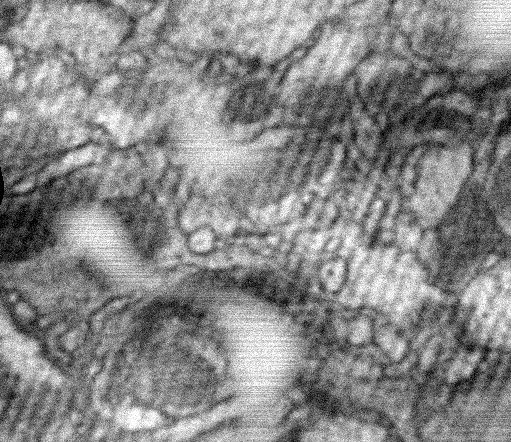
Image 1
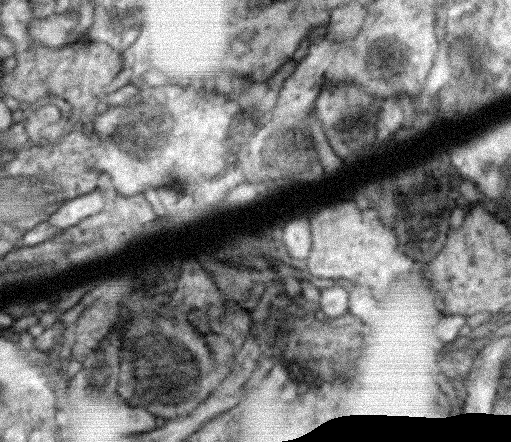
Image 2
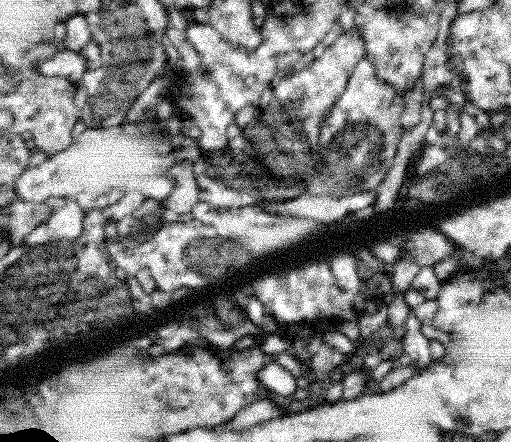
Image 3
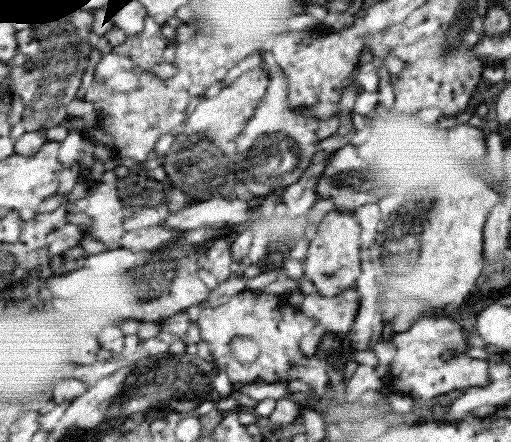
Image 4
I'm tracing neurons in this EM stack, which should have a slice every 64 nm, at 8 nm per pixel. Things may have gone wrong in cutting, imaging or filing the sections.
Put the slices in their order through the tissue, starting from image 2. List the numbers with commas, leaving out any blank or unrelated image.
2, 1, 4, 3

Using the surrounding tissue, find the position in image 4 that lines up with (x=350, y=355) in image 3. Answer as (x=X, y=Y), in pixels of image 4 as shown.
(x=312, y=412)

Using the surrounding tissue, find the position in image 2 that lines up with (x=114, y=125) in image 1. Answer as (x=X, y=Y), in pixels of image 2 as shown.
(x=118, y=169)

